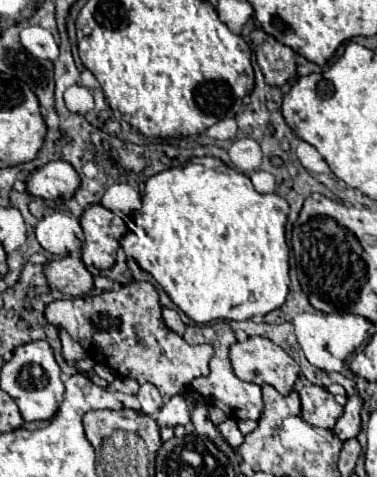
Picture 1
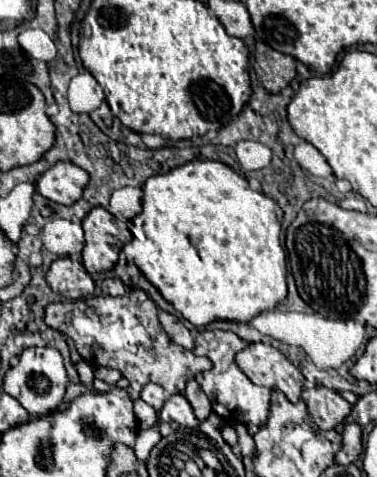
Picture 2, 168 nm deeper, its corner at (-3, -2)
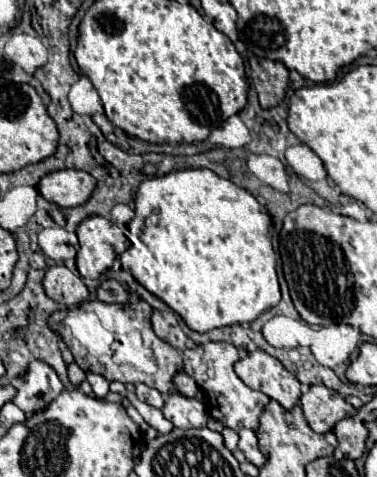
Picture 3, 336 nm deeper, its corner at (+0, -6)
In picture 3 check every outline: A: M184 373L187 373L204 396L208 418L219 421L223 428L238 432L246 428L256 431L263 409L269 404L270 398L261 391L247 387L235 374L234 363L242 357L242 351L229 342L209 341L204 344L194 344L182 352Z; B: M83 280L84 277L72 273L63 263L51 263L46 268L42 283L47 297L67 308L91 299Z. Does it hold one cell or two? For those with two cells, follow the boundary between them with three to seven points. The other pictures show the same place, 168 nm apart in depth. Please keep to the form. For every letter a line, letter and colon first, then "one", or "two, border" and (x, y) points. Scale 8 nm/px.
A: one
B: one

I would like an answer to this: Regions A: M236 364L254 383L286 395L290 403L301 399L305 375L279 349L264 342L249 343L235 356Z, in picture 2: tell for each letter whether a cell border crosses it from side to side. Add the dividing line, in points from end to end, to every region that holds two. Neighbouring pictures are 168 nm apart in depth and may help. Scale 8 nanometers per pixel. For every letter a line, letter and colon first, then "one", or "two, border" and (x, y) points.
A: one

